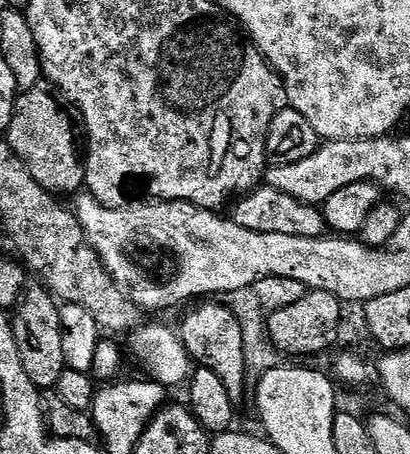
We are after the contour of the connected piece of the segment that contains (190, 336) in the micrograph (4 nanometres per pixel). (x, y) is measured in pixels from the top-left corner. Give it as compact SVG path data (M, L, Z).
M201 300L193 307L194 310L182 320L181 328L179 327L181 342L193 362L215 372L219 380L223 380L223 386L227 388L227 396L231 396L235 404L241 404L244 400L246 346L240 322L220 300Z

